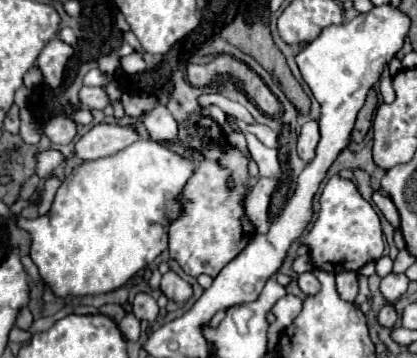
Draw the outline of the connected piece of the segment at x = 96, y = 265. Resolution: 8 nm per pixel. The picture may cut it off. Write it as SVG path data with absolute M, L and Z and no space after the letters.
M135 140L131 146L127 146L125 150L117 152L115 156L109 156L109 158L99 158L99 160L89 160L89 162L83 162L81 166L77 166L77 170L73 170L59 186L57 194L55 194L55 200L53 200L53 206L51 210L45 214L45 216L37 216L33 220L19 217L17 226L29 232L31 234L31 260L37 264L39 268L39 274L41 278L45 280L45 284L49 288L55 290L57 296L87 296L87 294L105 294L105 292L111 292L119 286L123 286L129 278L133 278L143 266L147 268L163 250L167 250L167 242L169 242L169 224L173 220L177 220L181 214L183 214L183 204L181 204L181 192L183 192L183 186L187 184L187 180L193 176L197 168L197 162L167 148L167 146L161 146L153 140Z

